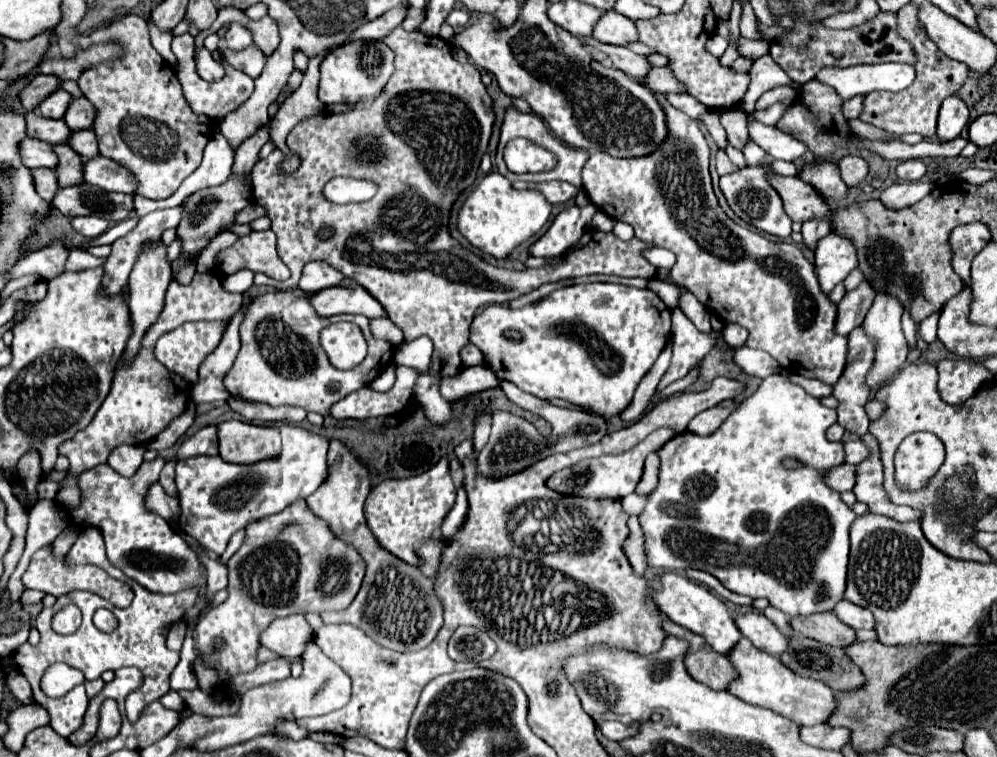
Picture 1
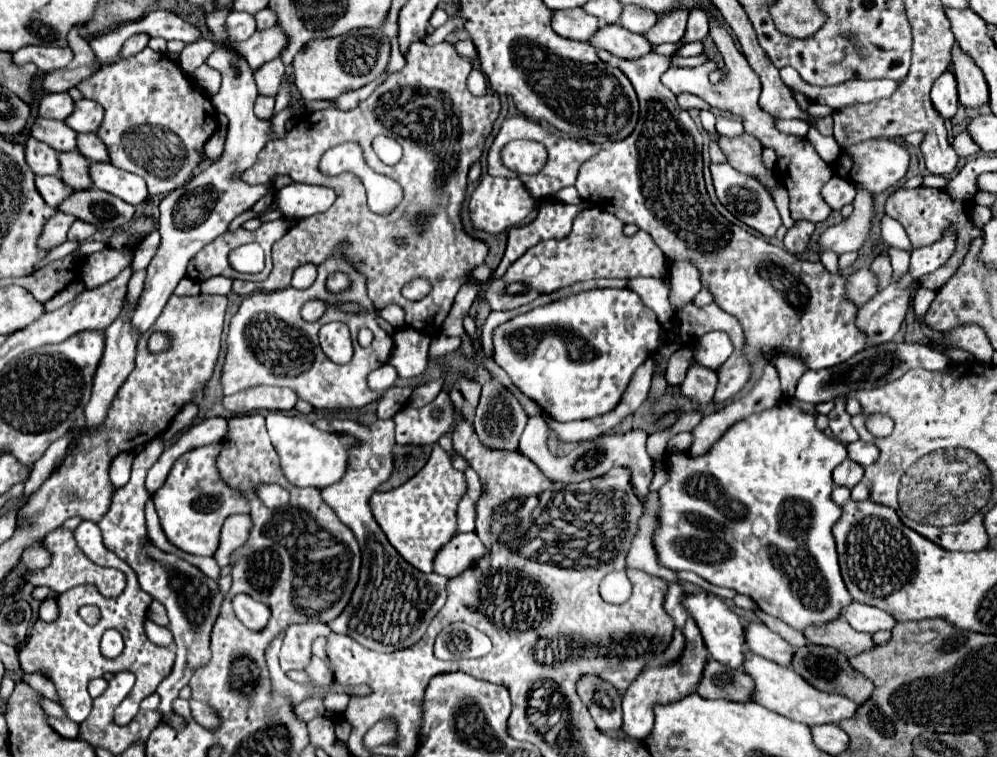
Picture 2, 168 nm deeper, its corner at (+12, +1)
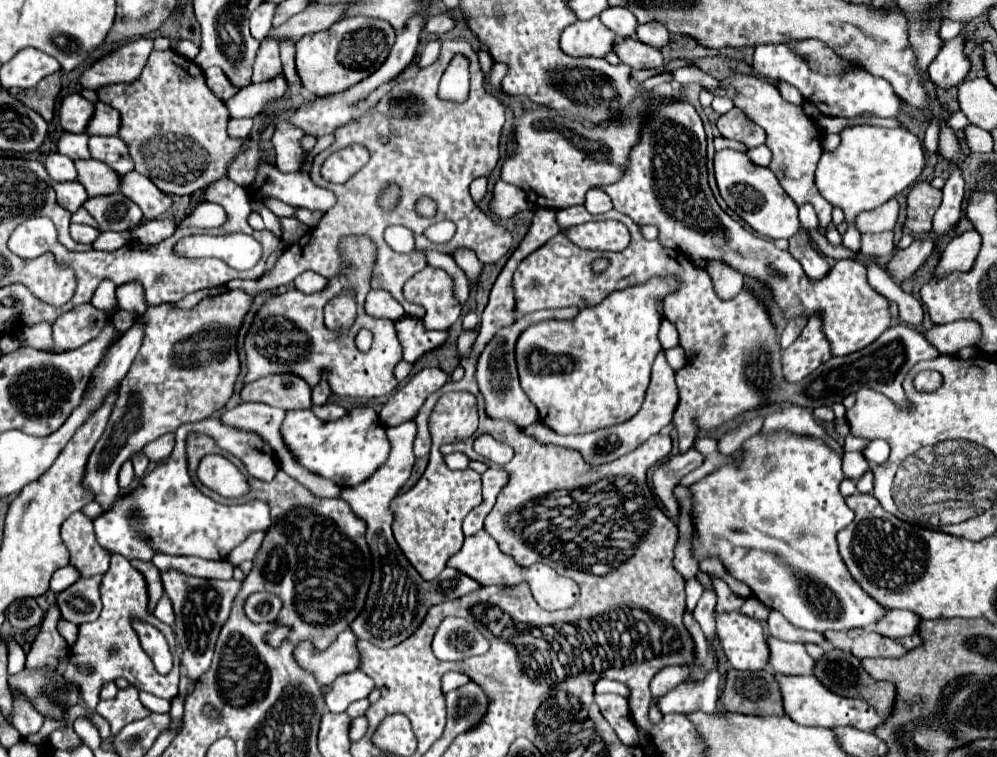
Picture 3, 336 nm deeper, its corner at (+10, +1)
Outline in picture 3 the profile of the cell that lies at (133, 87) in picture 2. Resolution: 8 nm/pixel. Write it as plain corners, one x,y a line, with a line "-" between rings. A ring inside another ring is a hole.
172,49
154,51
140,75
132,85
118,83
98,89
102,103
112,105
122,111
122,133
118,133
130,147
130,155
136,163
136,171
146,175
160,191
168,195
192,195
206,185
224,179
230,163
240,155
244,139
234,139
228,135
230,113
222,99
218,99
206,85
204,71
190,59
178,55

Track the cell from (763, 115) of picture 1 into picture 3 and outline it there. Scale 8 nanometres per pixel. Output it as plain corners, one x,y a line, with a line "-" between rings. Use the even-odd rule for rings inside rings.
782,81
782,83
778,83
778,89
780,89
780,95
782,95
786,101
790,101
790,103
794,103
794,105
802,105
804,97
802,97
802,93
800,93
796,87

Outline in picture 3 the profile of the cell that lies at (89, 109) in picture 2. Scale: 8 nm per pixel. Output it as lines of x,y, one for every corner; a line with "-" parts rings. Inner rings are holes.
98,101
94,119
88,127
88,135
118,135
118,131
120,131
120,113
114,107

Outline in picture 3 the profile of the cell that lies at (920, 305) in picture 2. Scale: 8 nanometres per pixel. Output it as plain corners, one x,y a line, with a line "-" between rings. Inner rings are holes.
975,229
968,230
960,237
952,239
940,257
934,277
942,277
954,271
970,271
980,247
981,237

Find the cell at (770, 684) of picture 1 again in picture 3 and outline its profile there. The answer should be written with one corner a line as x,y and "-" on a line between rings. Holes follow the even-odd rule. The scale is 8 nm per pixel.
778,675
778,683
784,697
786,715
802,725
816,725
816,727
856,727
860,731
874,731
878,725
884,723
884,717
880,717
874,707
870,707
862,699
846,699
832,691
828,691
818,679
812,675
802,677
786,677

